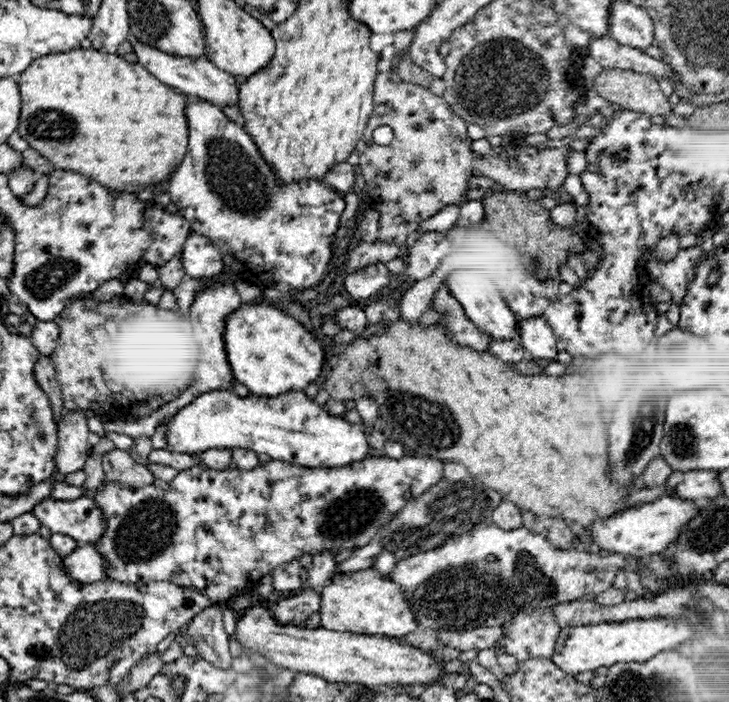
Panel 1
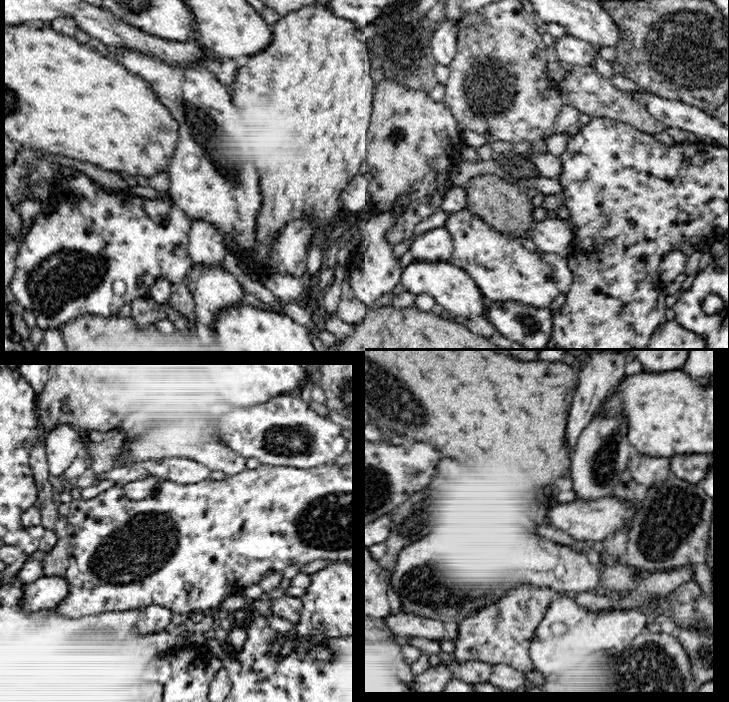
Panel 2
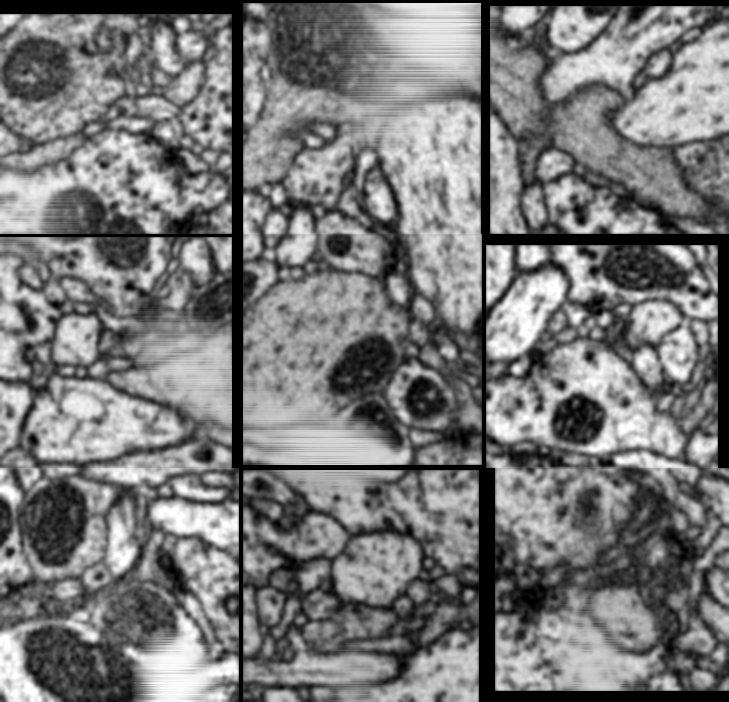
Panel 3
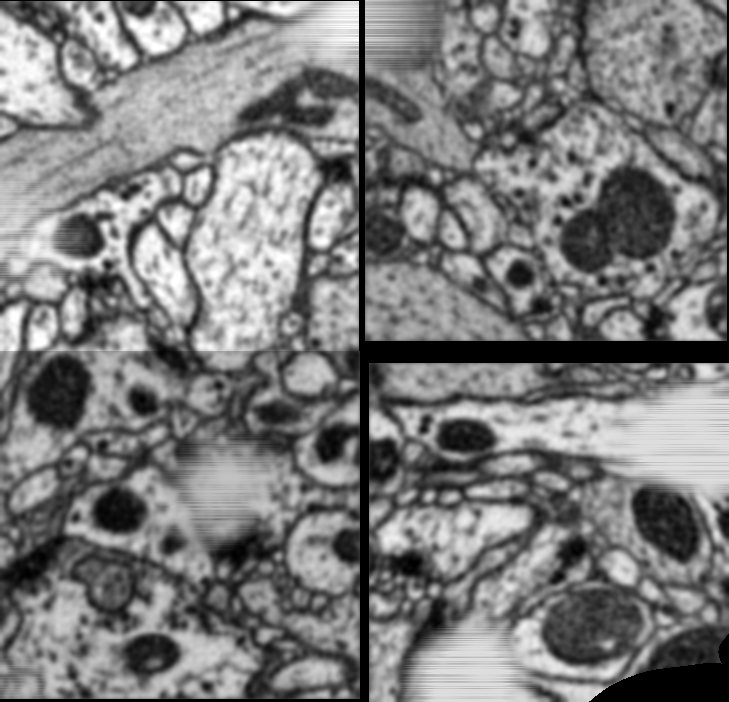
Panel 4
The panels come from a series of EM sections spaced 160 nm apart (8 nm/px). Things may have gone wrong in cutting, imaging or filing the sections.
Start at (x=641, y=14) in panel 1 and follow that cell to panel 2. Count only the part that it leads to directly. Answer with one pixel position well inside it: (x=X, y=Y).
(x=582, y=15)

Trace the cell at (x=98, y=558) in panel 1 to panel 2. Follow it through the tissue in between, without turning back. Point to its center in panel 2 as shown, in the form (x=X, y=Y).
(x=45, y=592)

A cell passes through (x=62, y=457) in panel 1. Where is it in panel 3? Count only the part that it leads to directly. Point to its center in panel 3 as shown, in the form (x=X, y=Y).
(x=645, y=362)

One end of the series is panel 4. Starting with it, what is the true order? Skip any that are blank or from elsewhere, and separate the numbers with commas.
4, 3, 2, 1

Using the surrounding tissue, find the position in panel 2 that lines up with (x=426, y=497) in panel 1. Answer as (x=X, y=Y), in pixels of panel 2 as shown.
(x=412, y=486)

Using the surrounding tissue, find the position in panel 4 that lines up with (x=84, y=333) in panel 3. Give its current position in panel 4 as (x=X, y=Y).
(x=628, y=335)

